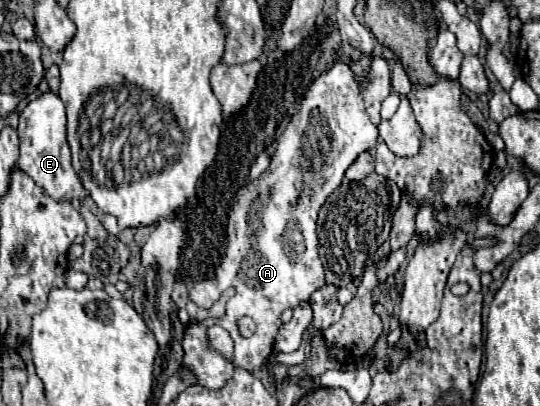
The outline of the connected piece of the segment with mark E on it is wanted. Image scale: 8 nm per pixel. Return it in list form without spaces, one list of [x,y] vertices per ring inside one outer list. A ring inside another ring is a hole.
[[[48,92],[40,98],[32,100],[24,112],[20,114],[18,136],[20,136],[20,160],[18,168],[26,172],[46,196],[54,198],[56,202],[82,202],[90,192],[82,186],[78,174],[70,164],[70,148],[66,142],[66,106],[60,96]]]

